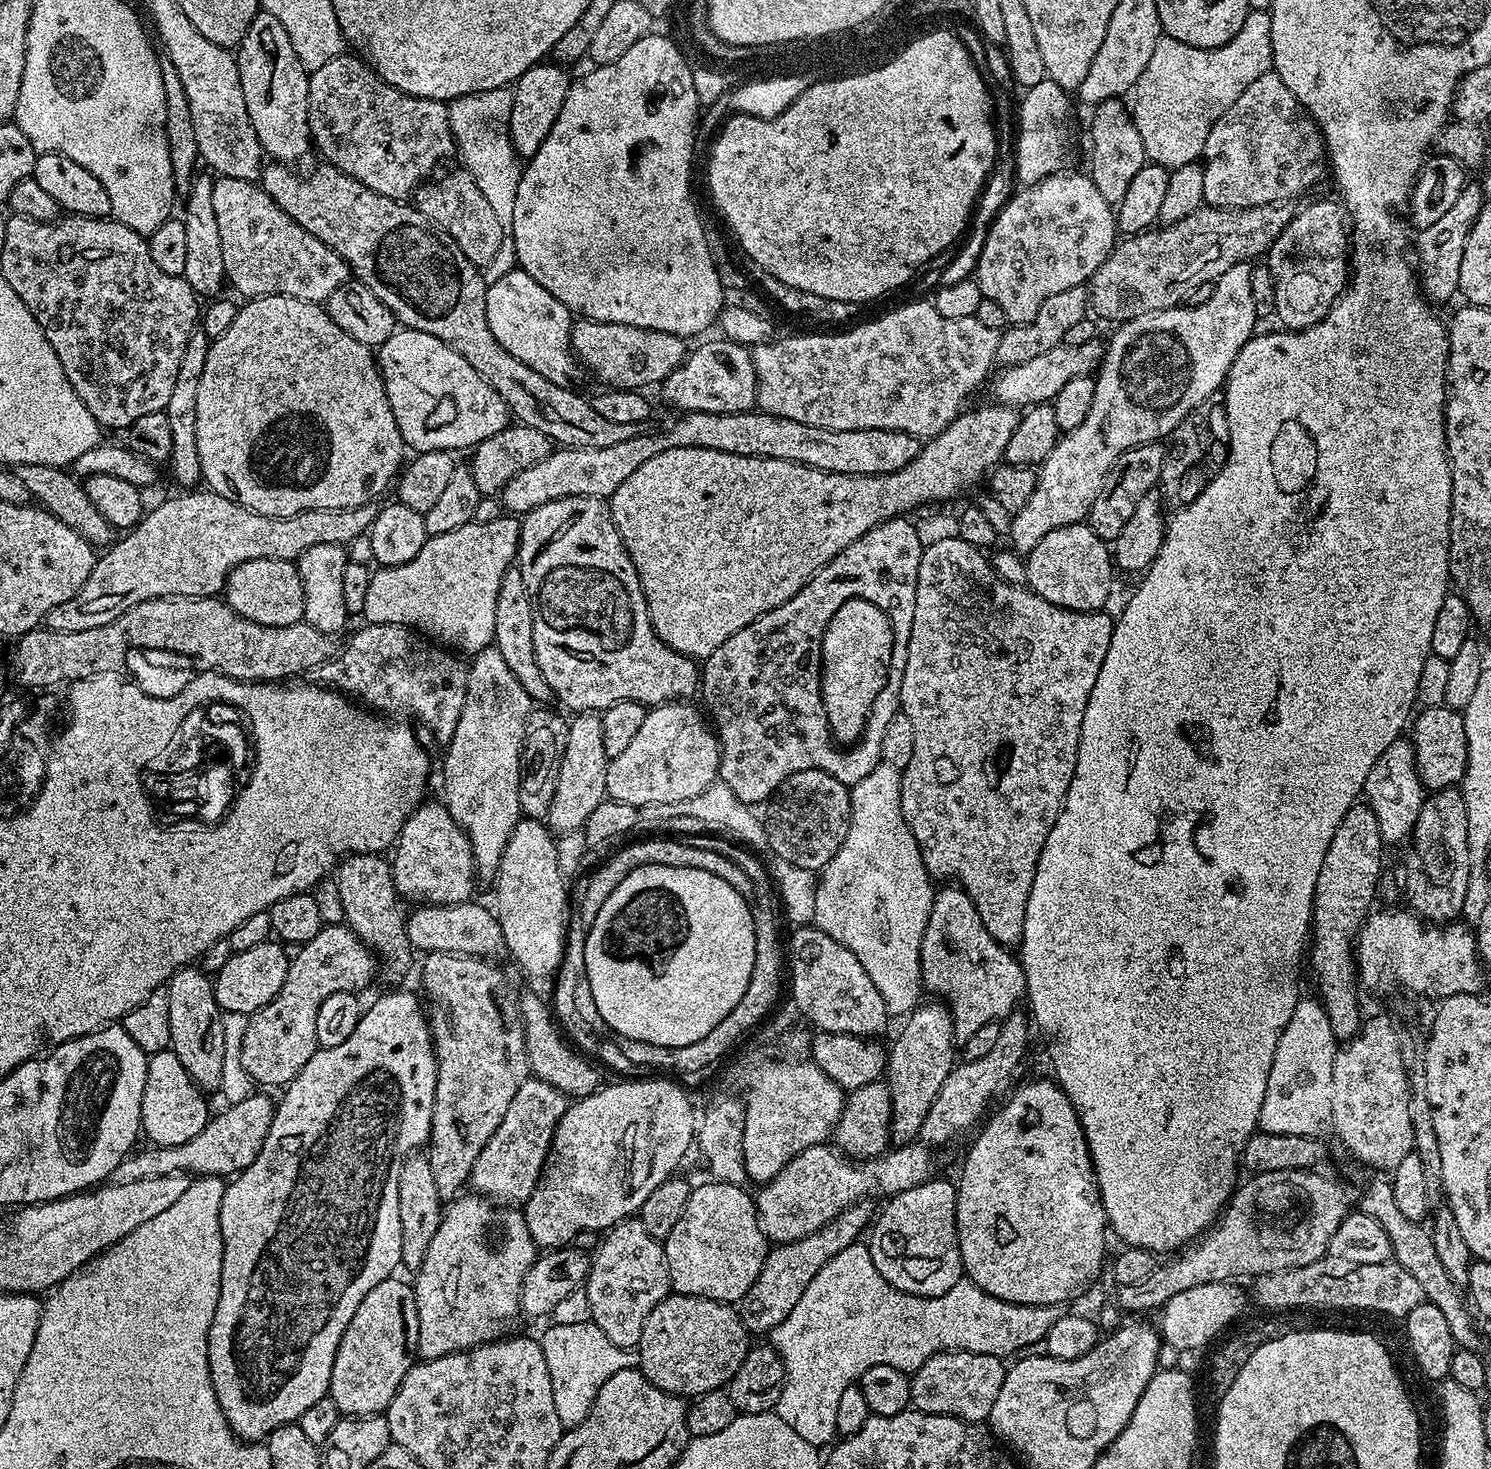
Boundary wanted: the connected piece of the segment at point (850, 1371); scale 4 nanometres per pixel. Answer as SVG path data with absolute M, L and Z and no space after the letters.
M867 1243L851 1244L842 1254L834 1254L834 1258L814 1274L794 1310L770 1333L770 1343L784 1363L784 1389L776 1403L775 1414L805 1442L810 1442L810 1446L823 1449L823 1444L831 1445L838 1436L838 1398L842 1398L842 1390L853 1387L870 1366L894 1366L911 1374L934 1354L953 1350L1004 1358L1020 1348L1041 1343L1053 1319L1054 1312L1049 1305L1008 1303L986 1294L967 1278L961 1278L941 1296L912 1296L890 1286L890 1282L878 1274Z

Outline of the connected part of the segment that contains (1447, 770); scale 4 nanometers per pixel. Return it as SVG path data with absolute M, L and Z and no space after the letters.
M1443 706L1420 708L1410 724L1410 739L1416 761L1416 772L1420 775L1420 783L1425 789L1441 792L1443 788L1455 788L1463 781L1464 771L1468 765L1468 751L1466 726L1461 713Z

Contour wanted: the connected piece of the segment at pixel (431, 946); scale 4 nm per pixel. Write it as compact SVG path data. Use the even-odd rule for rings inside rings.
M477 902L466 904L425 904L416 906L406 916L408 941L417 953L460 952L464 956L500 958L504 956L504 935L497 913Z

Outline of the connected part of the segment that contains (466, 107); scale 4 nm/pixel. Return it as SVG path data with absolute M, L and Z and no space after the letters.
M511 87L482 90L474 94L459 96L448 104L450 128L456 139L455 155L459 163L474 178L478 190L490 202L498 222L508 230L514 218L514 198L518 198L518 182L522 171L522 161L510 142Z

